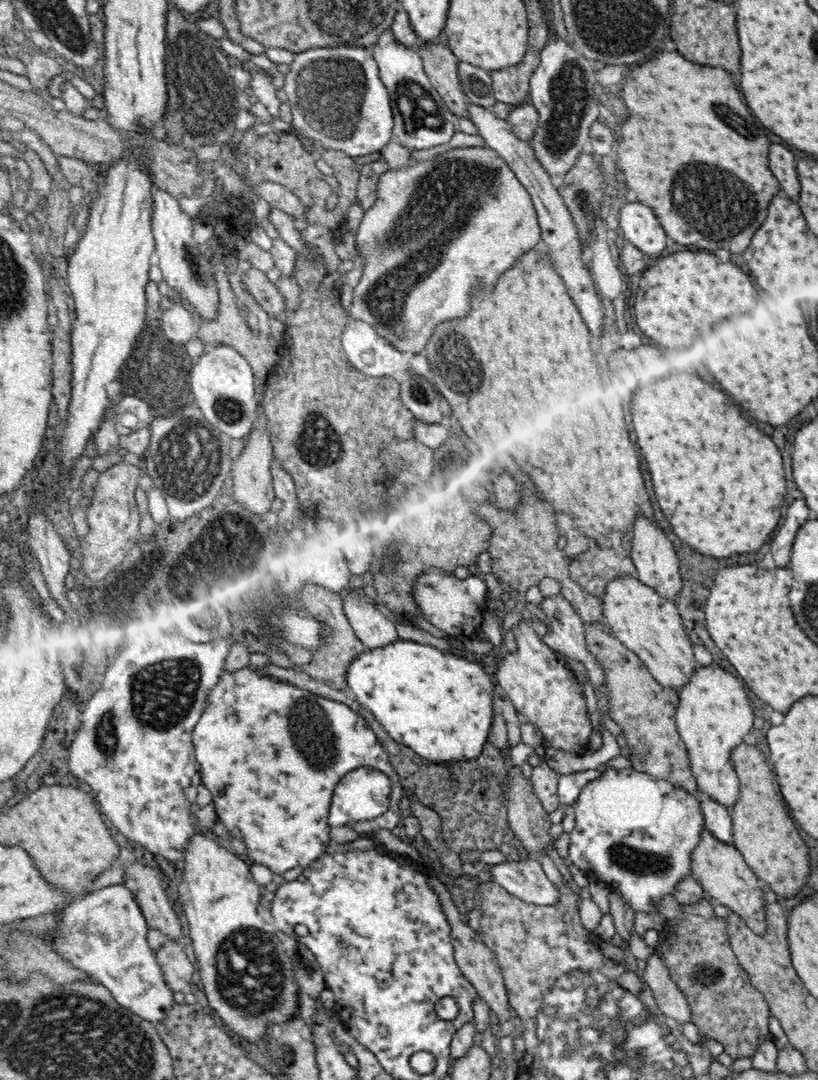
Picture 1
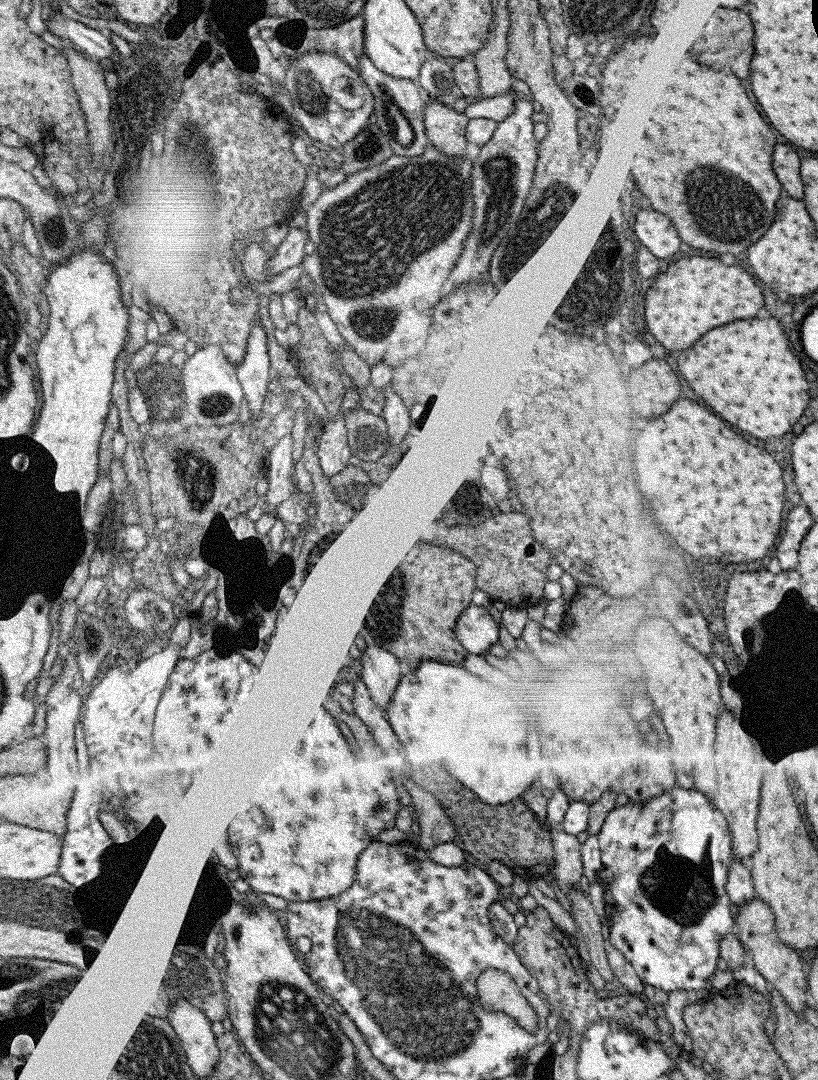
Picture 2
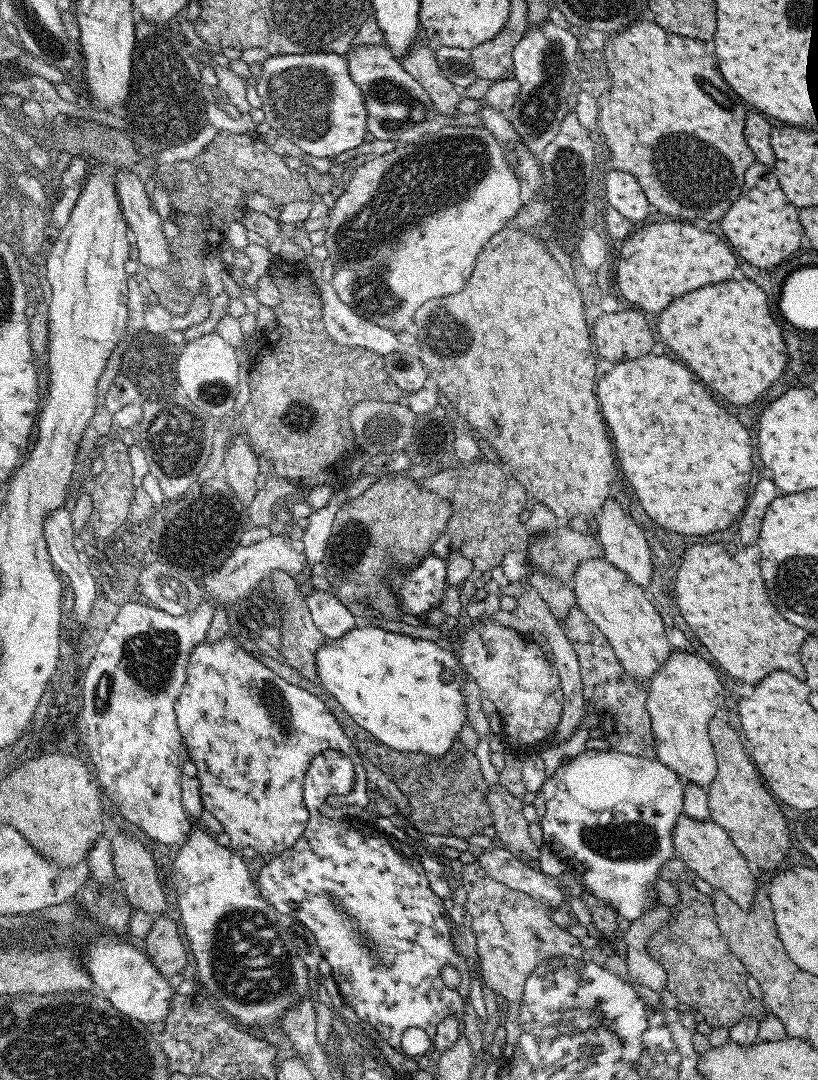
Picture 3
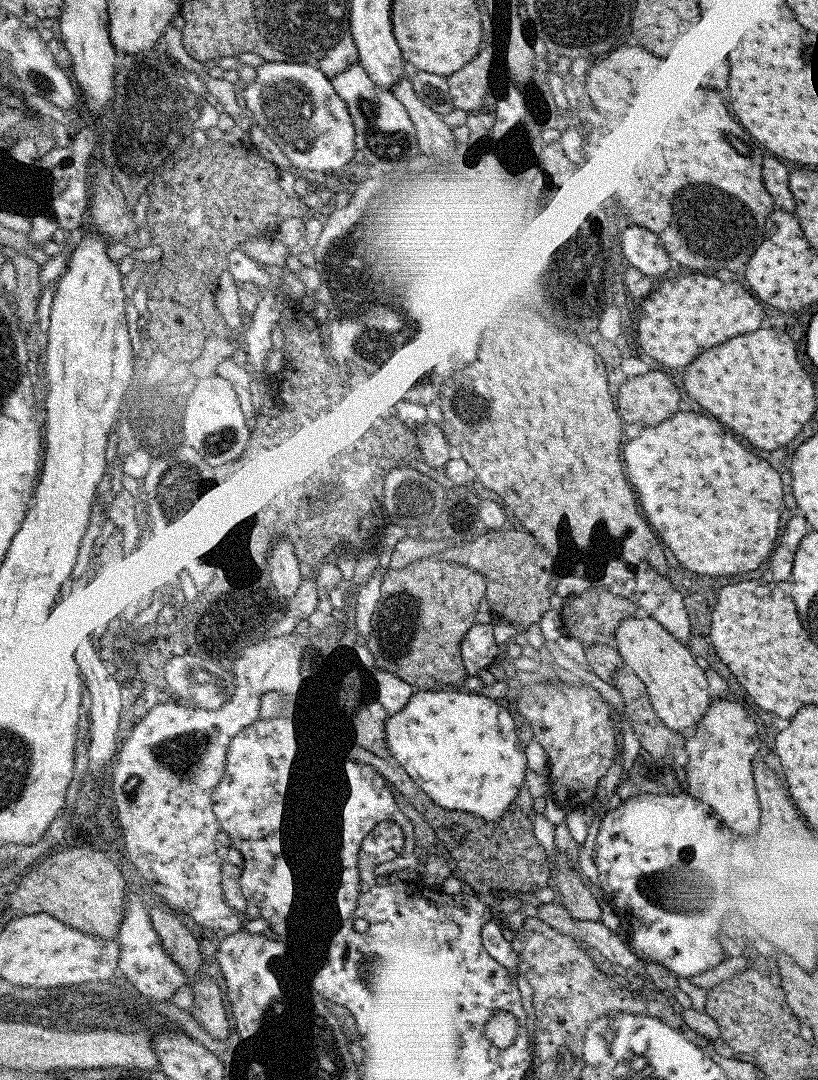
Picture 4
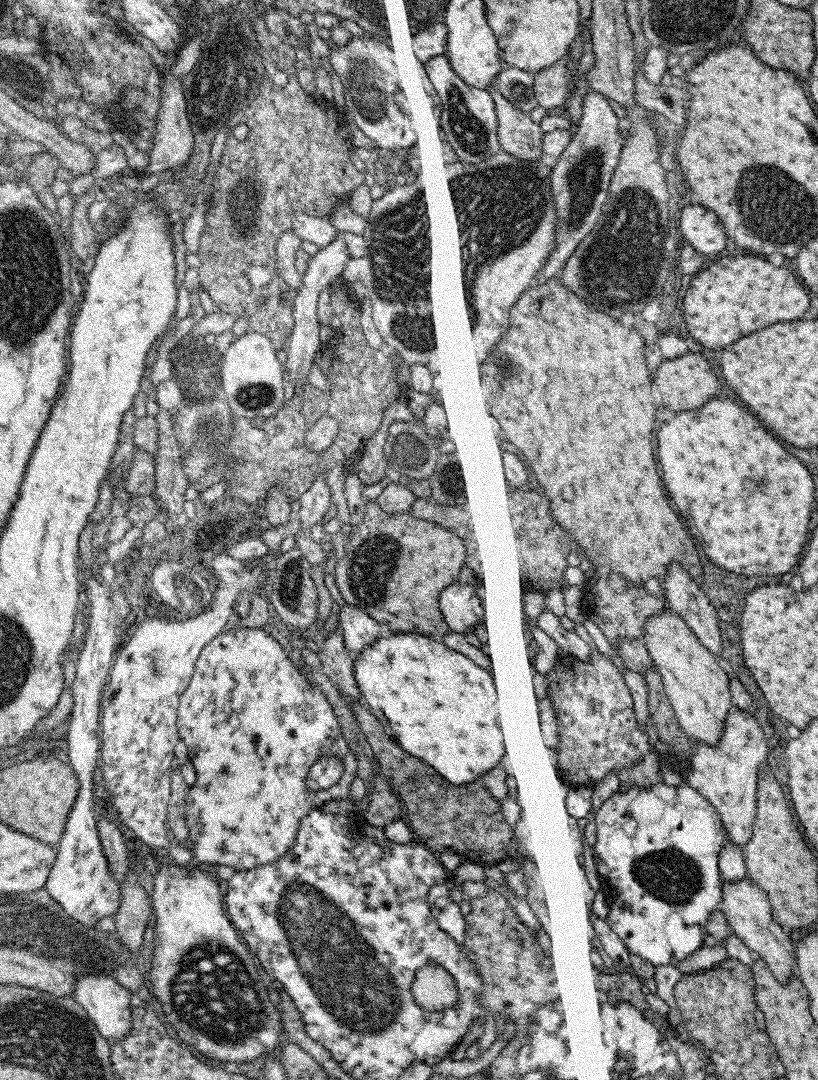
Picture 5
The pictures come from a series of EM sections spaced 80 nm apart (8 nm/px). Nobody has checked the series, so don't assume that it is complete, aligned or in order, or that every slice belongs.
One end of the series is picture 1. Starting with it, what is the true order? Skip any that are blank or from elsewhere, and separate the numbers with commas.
1, 3, 4, 5, 2

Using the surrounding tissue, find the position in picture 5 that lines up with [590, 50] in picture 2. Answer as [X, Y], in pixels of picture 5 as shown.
[676, 58]

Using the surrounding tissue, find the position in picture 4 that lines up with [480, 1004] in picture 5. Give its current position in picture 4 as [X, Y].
[544, 1033]

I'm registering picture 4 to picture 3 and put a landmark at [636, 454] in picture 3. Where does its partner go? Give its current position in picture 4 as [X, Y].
[667, 506]

